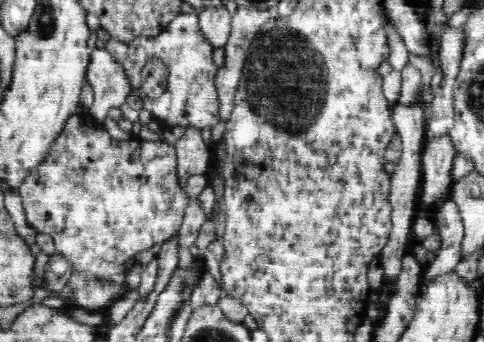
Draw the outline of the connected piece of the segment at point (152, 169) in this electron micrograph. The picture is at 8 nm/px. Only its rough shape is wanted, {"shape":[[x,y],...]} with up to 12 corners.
{"shape":[[77,113],[16,191],[106,312],[180,229],[176,148]]}

